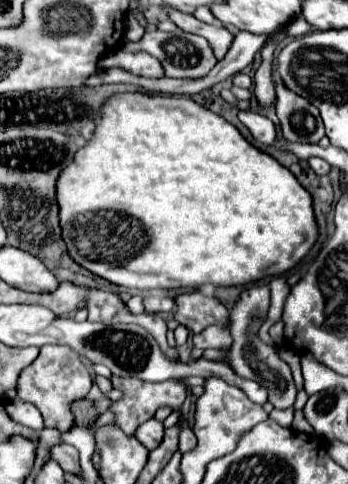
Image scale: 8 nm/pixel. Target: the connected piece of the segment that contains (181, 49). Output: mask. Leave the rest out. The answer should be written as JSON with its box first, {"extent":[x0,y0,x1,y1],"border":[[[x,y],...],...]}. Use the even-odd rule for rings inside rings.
{"extent":[132,28,216,78],"border":[[[180,28],[174,32],[160,32],[160,30],[146,30],[138,42],[132,42],[132,52],[148,52],[160,60],[170,78],[202,78],[216,66],[216,56],[210,44],[196,34],[186,34]]]}

